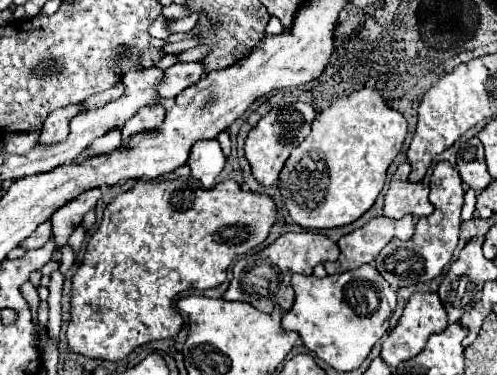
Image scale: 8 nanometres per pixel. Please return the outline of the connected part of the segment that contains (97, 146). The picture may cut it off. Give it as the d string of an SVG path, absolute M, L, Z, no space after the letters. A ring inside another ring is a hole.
M112 130L110 134L106 134L106 138L96 138L92 142L90 148L86 148L76 160L72 160L74 164L82 164L84 160L88 158L94 158L94 156L102 156L102 154L112 154L114 150L120 148L120 130Z

